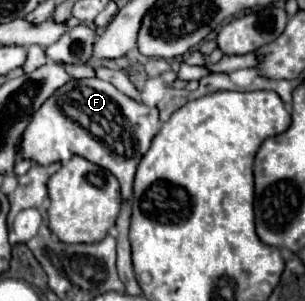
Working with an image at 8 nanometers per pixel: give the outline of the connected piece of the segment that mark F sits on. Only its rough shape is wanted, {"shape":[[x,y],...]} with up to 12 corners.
{"shape":[[100,78],[70,80],[34,114],[20,158],[78,154],[132,182],[158,110]]}

